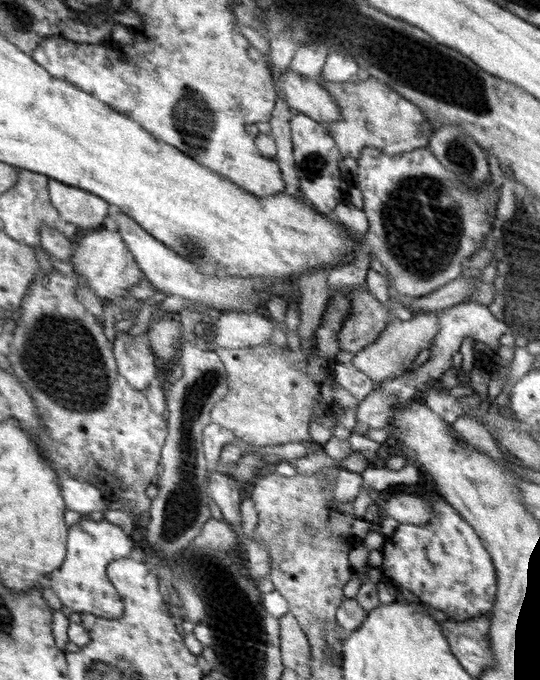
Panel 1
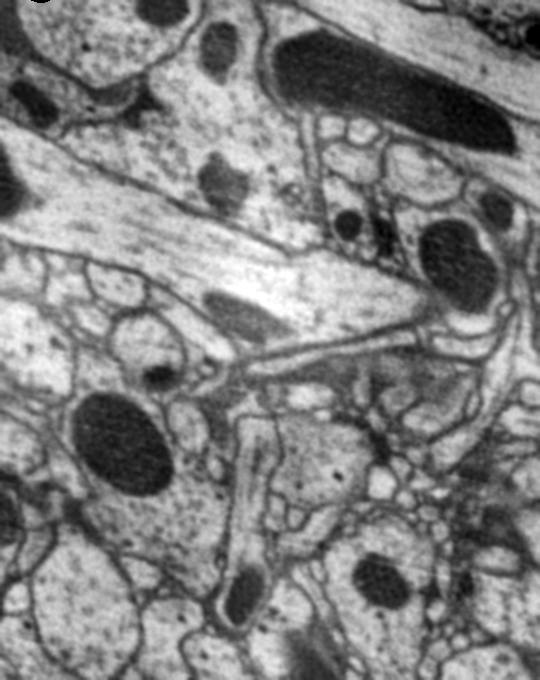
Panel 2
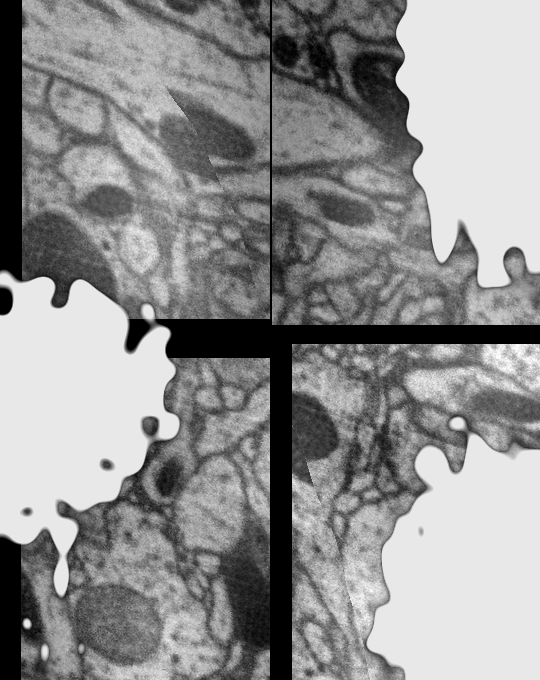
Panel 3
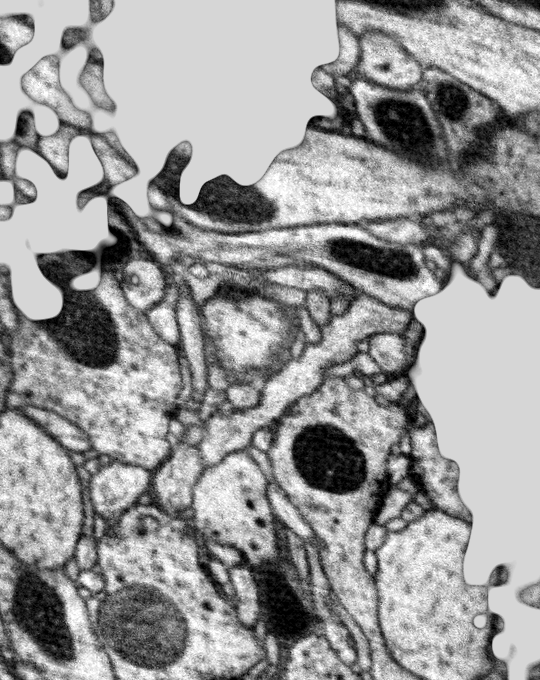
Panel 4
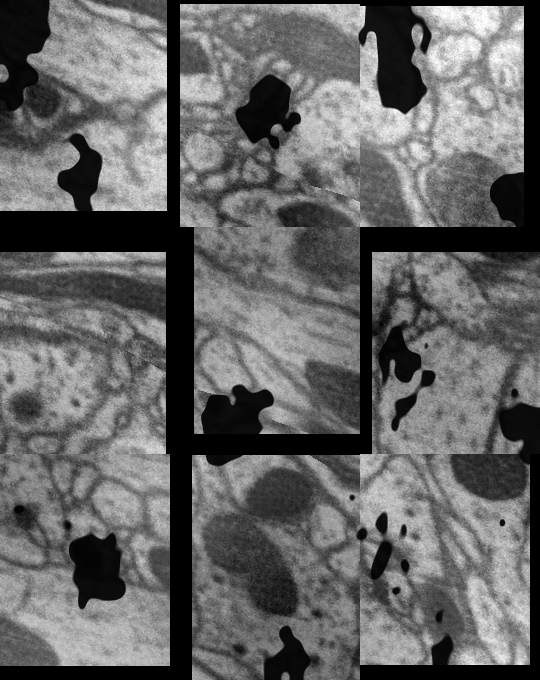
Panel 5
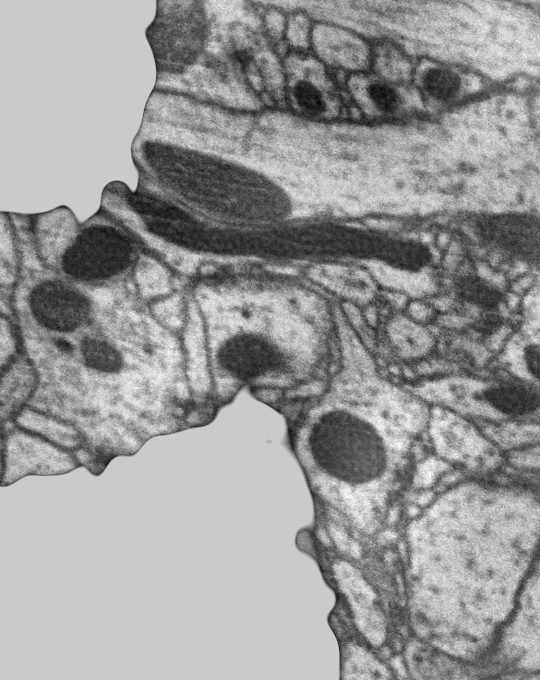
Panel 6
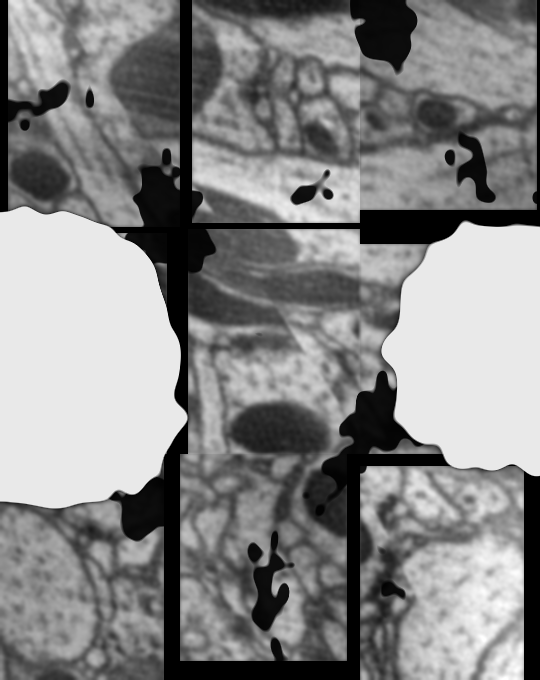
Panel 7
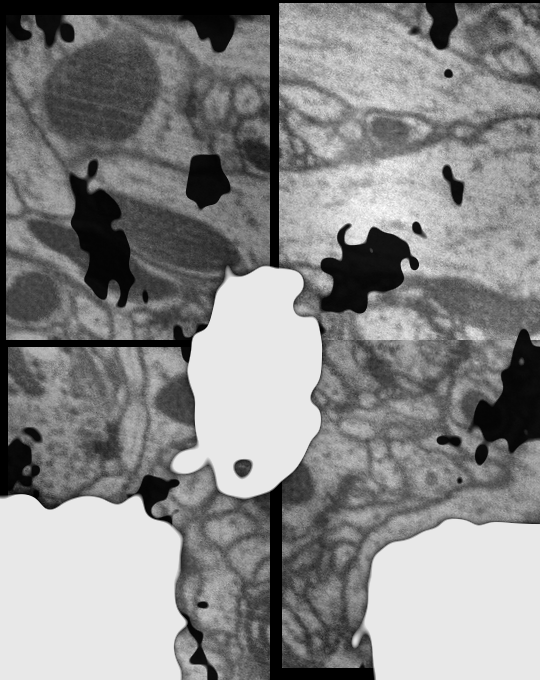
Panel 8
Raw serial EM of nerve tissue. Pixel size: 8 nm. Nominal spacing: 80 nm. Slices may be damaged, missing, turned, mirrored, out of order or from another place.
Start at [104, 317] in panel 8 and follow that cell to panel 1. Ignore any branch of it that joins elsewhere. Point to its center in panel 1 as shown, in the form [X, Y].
[136, 362]

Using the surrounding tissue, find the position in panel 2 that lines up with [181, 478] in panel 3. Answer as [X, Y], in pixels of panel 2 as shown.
[250, 605]

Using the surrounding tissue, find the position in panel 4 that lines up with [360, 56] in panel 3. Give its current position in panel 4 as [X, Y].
[384, 104]

